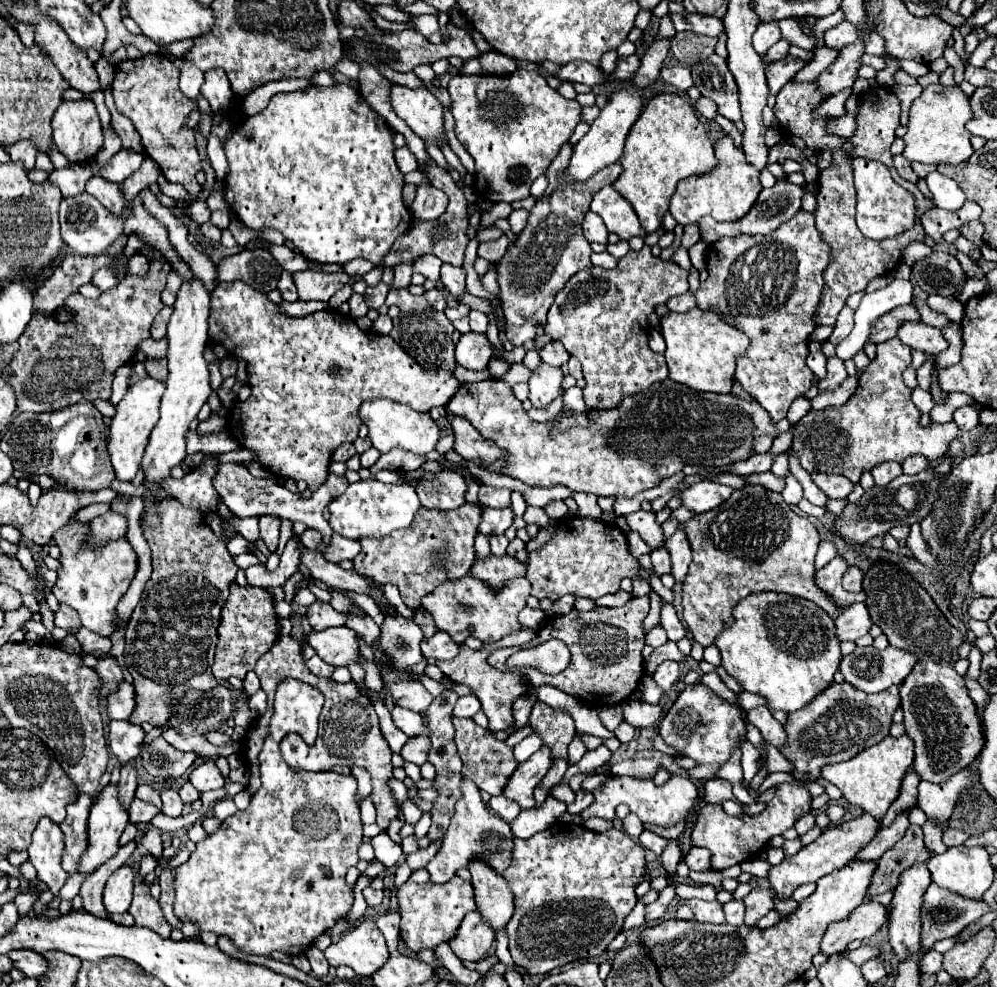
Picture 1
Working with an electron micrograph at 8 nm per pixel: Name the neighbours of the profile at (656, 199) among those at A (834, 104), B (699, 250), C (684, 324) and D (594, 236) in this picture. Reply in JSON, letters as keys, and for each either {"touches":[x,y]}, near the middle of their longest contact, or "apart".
{"A":"apart","B":"apart","C":"apart","D":"apart"}

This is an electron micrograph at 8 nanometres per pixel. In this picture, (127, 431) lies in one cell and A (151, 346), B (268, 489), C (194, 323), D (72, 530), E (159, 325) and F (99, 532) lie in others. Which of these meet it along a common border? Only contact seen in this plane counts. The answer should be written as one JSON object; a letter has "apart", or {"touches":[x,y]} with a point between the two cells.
{"A":"apart","B":"apart","C":{"touches":[147,443]},"D":"apart","E":"apart","F":"apart"}

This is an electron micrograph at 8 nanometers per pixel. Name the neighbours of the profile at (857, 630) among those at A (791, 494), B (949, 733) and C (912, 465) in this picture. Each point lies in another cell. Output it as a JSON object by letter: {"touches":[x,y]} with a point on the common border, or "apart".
{"A":"apart","B":{"touches":[868,612]},"C":"apart"}

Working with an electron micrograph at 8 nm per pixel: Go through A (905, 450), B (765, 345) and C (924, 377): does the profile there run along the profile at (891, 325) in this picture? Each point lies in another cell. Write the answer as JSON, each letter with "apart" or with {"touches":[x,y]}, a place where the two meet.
{"A":{"touches":[887,340]},"B":"apart","C":"apart"}

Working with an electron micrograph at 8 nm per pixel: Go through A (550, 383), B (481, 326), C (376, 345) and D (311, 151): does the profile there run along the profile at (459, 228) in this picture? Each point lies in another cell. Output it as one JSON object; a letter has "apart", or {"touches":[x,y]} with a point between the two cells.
{"A":"apart","B":"apart","C":"apart","D":{"touches":[393,242]}}

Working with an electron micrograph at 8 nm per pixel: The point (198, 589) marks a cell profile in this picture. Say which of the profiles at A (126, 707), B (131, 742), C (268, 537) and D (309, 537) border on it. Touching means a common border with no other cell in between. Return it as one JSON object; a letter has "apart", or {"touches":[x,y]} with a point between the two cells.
{"A":{"touches":[135,701]},"B":{"touches":[133,723]},"C":"apart","D":"apart"}

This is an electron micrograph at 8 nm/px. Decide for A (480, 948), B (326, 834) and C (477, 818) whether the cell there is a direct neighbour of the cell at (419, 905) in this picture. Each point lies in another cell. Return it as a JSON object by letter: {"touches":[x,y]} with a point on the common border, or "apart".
{"A":{"touches":[459,924]},"B":"apart","C":{"touches":[443,881]}}

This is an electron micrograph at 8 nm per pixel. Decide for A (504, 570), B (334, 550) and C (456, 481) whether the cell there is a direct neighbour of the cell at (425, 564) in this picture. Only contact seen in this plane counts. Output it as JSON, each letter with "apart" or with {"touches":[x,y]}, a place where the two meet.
{"A":{"touches":[472,564]},"B":{"touches":[359,549]},"C":{"touches":[441,509]}}

